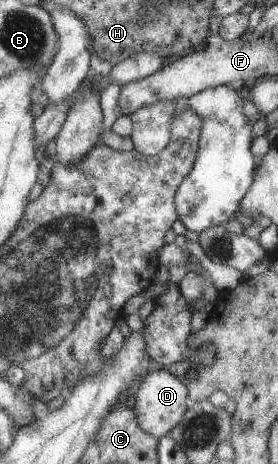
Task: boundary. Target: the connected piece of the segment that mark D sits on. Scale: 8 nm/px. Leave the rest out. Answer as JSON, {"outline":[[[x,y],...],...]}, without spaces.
{"outline":[[[165,366],[148,372],[144,376],[136,388],[135,398],[136,403],[133,408],[135,408],[140,425],[158,439],[167,437],[184,419],[185,413],[192,405],[188,385]]]}

